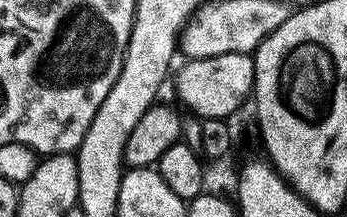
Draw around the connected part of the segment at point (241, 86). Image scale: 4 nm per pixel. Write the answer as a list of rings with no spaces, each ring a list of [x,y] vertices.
[[[236,52],[235,54],[219,54],[218,56],[212,56],[211,58],[199,58],[198,60],[186,59],[184,63],[185,65],[183,65],[178,72],[176,69],[175,72],[175,80],[177,76],[177,96],[183,103],[186,104],[187,107],[193,110],[194,114],[197,115],[194,117],[204,118],[207,120],[225,120],[226,118],[229,118],[229,115],[231,115],[232,112],[237,112],[240,110],[241,103],[243,103],[244,100],[248,101],[250,99],[253,90],[253,57],[250,55],[250,53]]]

